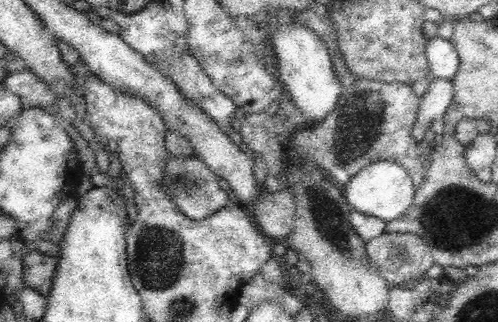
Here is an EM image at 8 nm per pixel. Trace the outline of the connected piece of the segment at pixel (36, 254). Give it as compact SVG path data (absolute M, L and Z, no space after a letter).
M39 250L24 251L22 273L26 286L39 291L46 297L52 286L57 262L57 257L47 256Z

